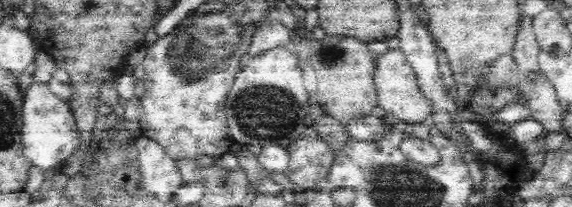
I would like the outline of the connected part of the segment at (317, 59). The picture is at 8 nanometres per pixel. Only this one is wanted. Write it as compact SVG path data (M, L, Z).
M327 34L321 40L301 39L295 36L291 39L290 47L299 60L312 68L318 85L314 98L328 116L346 126L348 120L352 118L362 118L372 114L374 106L377 105L373 77L375 54L368 49L367 43L354 37Z

